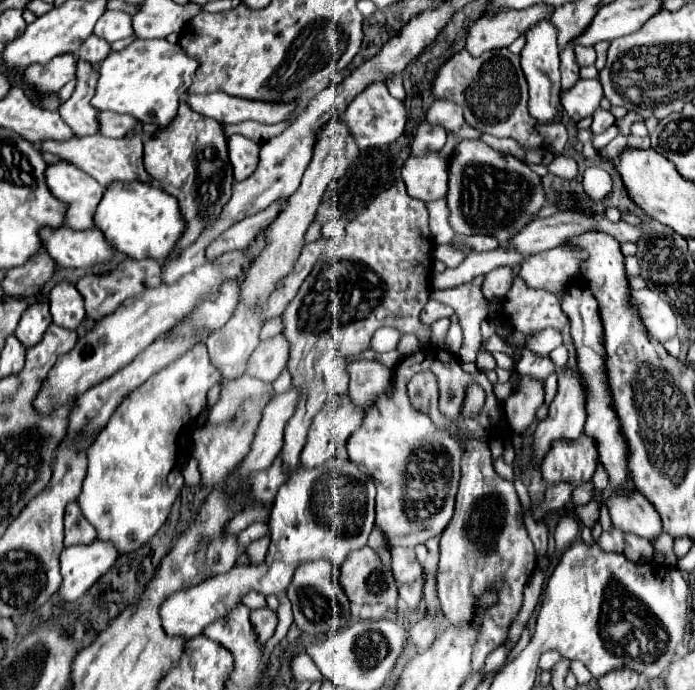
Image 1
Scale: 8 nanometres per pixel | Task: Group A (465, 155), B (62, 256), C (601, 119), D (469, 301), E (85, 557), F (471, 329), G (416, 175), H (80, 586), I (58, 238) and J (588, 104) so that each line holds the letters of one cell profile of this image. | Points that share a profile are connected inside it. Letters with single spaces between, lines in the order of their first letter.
A
B I
C
D F
E H
G
J

